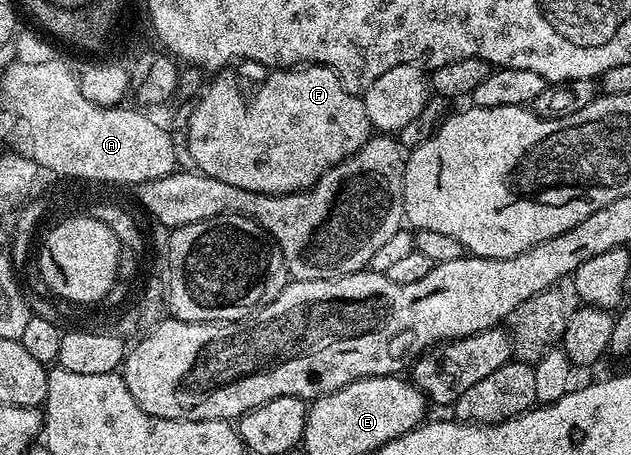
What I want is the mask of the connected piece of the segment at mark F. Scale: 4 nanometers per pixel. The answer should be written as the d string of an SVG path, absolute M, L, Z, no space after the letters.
M297 66L272 70L269 78L247 98L236 78L220 72L204 90L188 118L188 154L197 171L214 180L259 194L293 194L308 190L330 168L366 144L373 127L360 94L352 94L329 66Z

